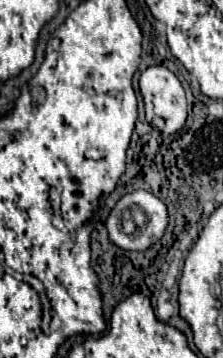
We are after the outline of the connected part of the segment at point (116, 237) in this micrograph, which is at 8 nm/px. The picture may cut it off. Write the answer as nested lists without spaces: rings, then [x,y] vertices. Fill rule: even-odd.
[[[145,190],[125,194],[115,204],[115,208],[111,210],[111,214],[107,218],[109,238],[113,244],[117,244],[123,250],[147,250],[147,248],[151,248],[157,240],[161,240],[167,224],[169,224],[169,214],[167,214],[165,202],[159,200],[157,196],[153,196],[151,192],[145,192]]]

